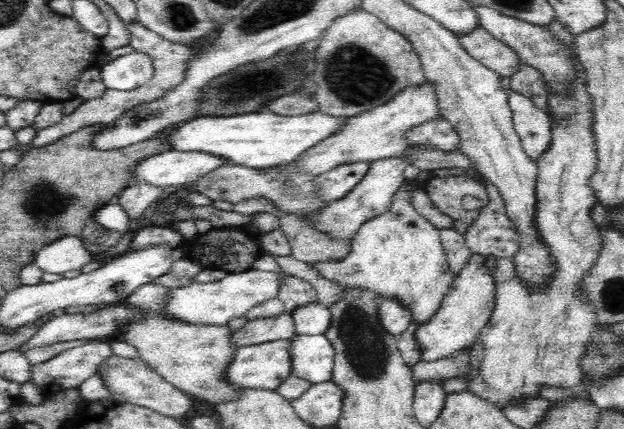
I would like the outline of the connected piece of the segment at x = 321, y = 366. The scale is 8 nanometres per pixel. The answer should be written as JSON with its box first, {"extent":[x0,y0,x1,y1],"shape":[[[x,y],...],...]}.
{"extent":[289,333,335,384],"shape":[[[294,333],[289,341],[292,375],[314,384],[331,380],[335,350],[325,334]]]}

